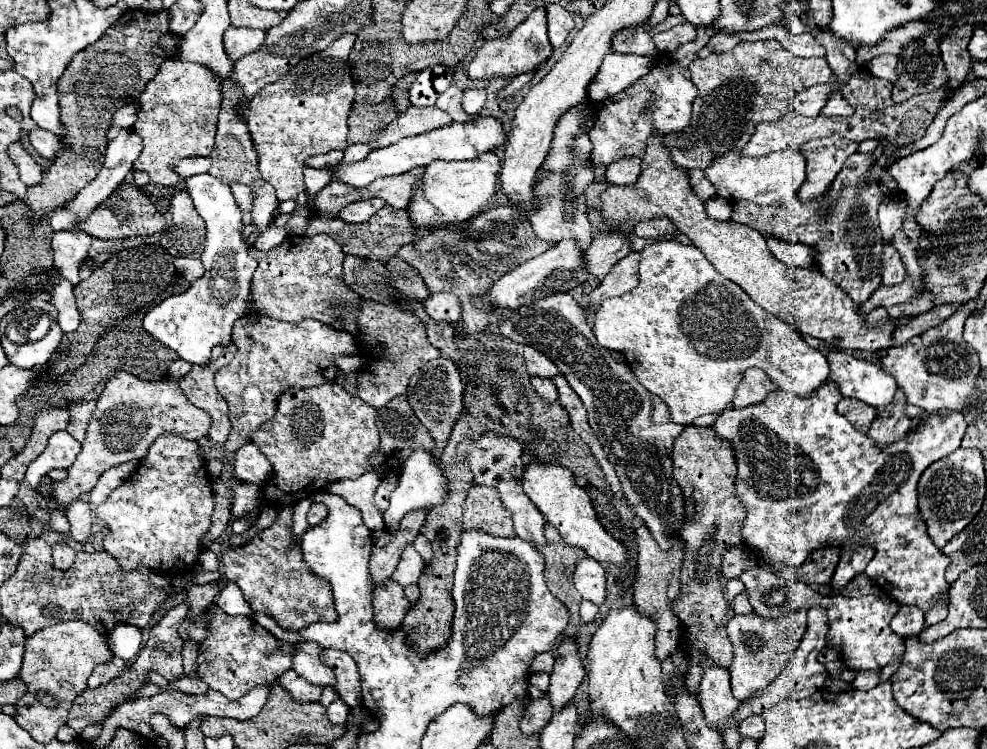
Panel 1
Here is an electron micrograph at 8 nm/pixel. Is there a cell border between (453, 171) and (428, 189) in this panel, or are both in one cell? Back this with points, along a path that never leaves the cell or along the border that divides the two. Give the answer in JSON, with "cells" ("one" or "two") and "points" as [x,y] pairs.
{"cells":"one","points":[[446,188]]}

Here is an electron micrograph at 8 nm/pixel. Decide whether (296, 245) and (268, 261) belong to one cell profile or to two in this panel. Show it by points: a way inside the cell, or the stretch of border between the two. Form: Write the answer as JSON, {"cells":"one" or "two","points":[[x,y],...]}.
{"cells":"one","points":[[281,250]]}

